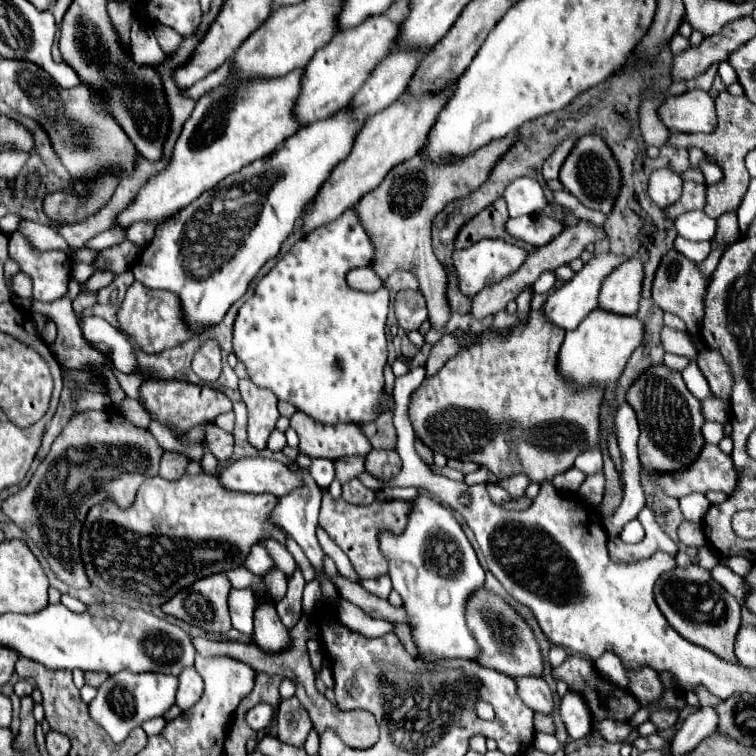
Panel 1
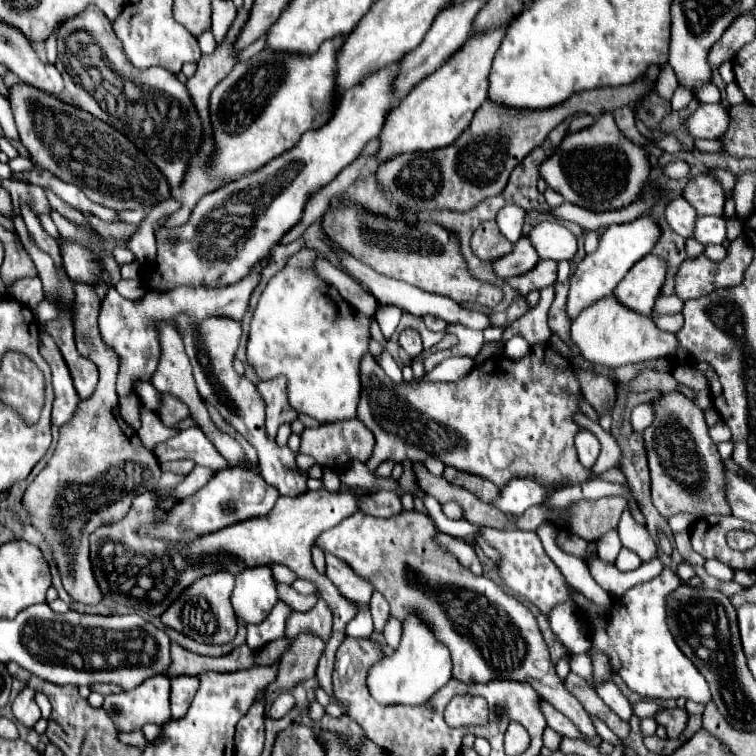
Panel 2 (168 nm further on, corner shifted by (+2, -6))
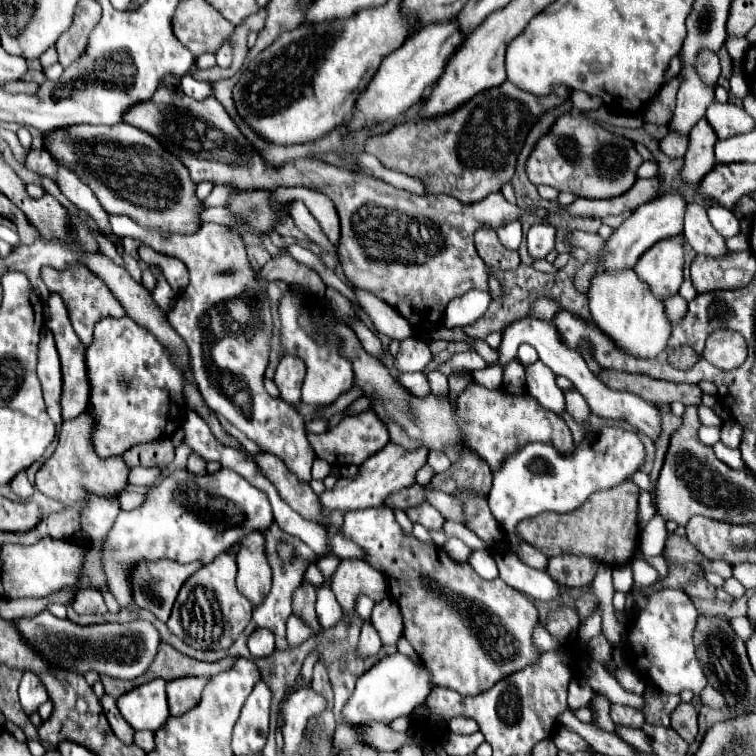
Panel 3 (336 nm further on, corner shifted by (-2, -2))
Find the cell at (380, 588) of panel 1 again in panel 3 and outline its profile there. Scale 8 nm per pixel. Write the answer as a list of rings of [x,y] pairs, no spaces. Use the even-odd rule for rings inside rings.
[[[385,598],[377,602],[373,608],[371,624],[379,632],[383,644],[395,644],[403,632],[401,612],[397,610],[397,602],[393,602],[393,598]]]

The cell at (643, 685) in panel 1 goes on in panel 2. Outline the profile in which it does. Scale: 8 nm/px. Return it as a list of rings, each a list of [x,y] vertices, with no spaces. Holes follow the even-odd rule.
[[[661,710],[661,712],[655,716],[655,720],[657,720],[661,726],[665,726],[669,738],[679,738],[681,732],[685,730],[685,726],[687,726],[689,714],[687,714],[687,710],[675,710],[675,712],[673,712],[673,710]]]

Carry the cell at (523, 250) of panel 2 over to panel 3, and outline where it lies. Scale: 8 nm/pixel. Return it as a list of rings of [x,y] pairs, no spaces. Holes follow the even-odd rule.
[[[547,222],[531,226],[531,230],[527,232],[529,256],[533,260],[543,260],[555,248],[555,234],[557,230]]]

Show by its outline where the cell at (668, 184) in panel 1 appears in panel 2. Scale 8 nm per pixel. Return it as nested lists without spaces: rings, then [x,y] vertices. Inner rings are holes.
[[[675,198],[665,208],[665,220],[667,224],[683,238],[693,238],[695,230],[695,208],[685,198]]]

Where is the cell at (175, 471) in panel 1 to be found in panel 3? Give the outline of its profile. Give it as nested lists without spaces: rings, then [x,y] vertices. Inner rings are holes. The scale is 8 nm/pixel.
[[[191,454],[189,460],[187,460],[187,470],[195,476],[201,476],[201,474],[205,474],[205,464],[207,462],[203,458],[199,458],[197,454]]]

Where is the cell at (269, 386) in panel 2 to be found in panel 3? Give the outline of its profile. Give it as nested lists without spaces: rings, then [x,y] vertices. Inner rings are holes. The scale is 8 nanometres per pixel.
[[[285,356],[275,370],[273,380],[279,388],[279,398],[293,408],[297,408],[297,404],[301,402],[303,376],[305,376],[305,364],[299,358]]]

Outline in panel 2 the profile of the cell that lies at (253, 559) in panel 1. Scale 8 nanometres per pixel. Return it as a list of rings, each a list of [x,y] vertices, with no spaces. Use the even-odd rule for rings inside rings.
[[[271,566],[273,570],[273,578],[277,582],[283,582],[283,584],[293,584],[297,580],[297,574],[293,574],[293,570],[285,568],[285,566]]]

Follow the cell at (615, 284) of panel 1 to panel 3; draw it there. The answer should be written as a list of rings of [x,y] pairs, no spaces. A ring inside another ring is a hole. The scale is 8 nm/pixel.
[[[681,236],[665,238],[665,242],[657,242],[657,246],[651,246],[637,262],[635,274],[641,282],[649,286],[655,298],[665,300],[669,296],[675,296],[679,292],[679,286],[683,282],[683,240]]]

